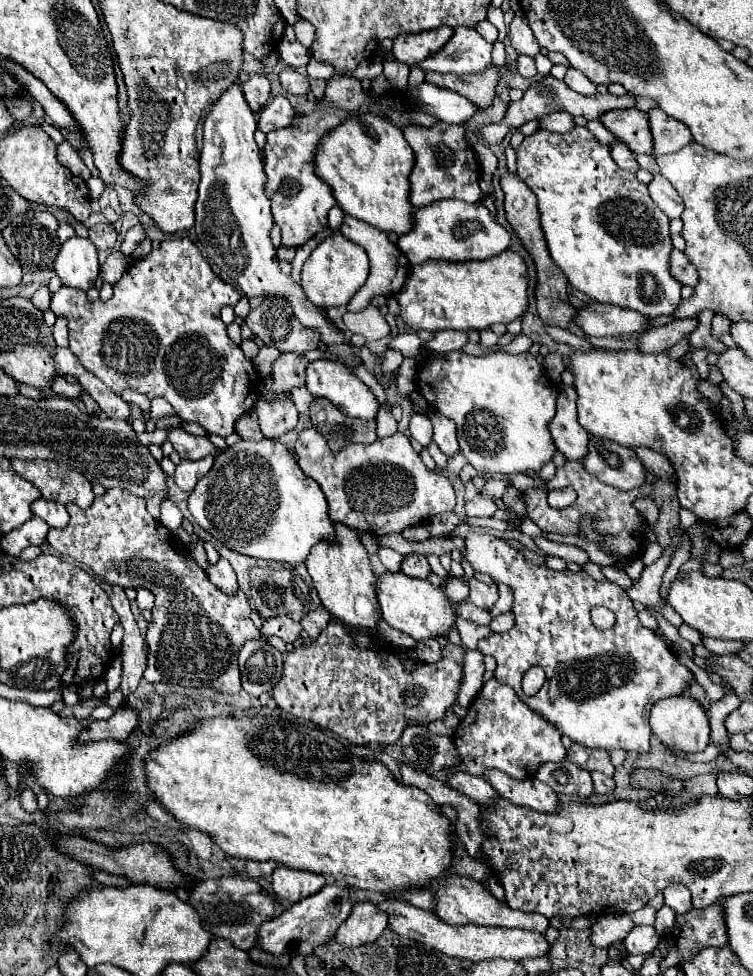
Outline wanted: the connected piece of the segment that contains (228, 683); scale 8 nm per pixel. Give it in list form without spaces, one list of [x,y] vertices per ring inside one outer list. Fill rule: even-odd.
[[[107,489],[105,495],[95,497],[89,509],[75,507],[75,503],[67,505],[71,521],[65,529],[51,529],[47,535],[47,543],[59,553],[75,559],[77,563],[87,565],[97,577],[107,583],[115,583],[123,589],[127,587],[143,587],[155,595],[153,621],[147,631],[149,645],[149,663],[143,673],[147,683],[171,683],[183,687],[211,687],[215,691],[235,695],[241,691],[239,665],[237,655],[239,647],[247,639],[259,639],[259,629],[251,621],[251,607],[245,593],[237,591],[233,597],[223,595],[209,579],[207,573],[195,563],[191,551],[157,519],[149,515],[143,499],[123,491],[123,489]],[[181,593],[181,609],[171,609],[173,601]]]

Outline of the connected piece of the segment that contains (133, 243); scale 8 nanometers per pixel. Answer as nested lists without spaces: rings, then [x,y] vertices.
[[[143,225],[131,227],[131,229],[125,233],[125,239],[123,239],[123,243],[121,243],[121,251],[123,251],[125,255],[131,255],[131,253],[135,251],[135,247],[137,247],[145,237],[147,237],[147,235],[145,235]]]

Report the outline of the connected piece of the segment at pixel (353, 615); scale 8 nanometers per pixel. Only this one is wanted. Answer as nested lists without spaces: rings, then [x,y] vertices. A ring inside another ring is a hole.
[[[335,523],[335,537],[323,539],[311,549],[311,555],[305,561],[307,571],[313,579],[313,585],[319,593],[321,603],[337,619],[343,619],[349,625],[371,627],[375,629],[379,615],[379,605],[375,599],[375,575],[371,571],[369,555],[355,529],[349,529],[343,523]]]

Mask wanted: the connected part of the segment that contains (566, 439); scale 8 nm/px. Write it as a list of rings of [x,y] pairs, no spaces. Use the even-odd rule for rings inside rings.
[[[563,385],[557,397],[557,413],[549,423],[549,431],[557,451],[569,461],[581,461],[587,455],[589,433],[577,421],[577,395],[571,385]]]

